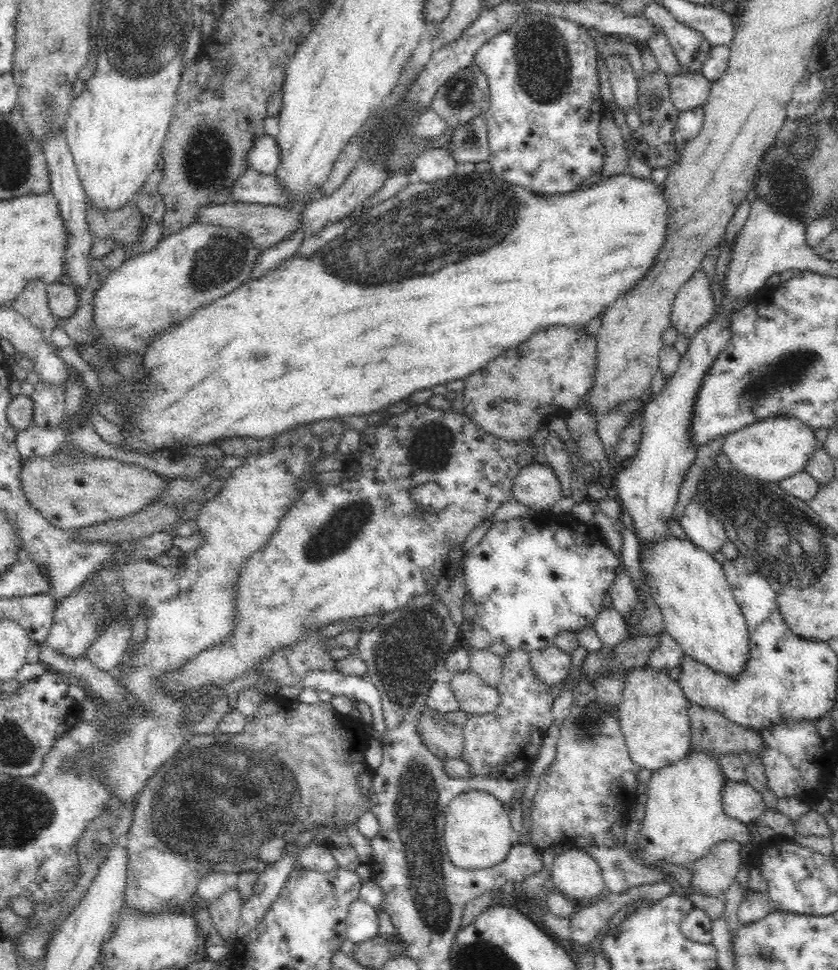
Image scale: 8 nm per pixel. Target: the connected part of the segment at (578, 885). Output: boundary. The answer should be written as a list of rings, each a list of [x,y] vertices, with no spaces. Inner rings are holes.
[[[576,846],[555,855],[551,869],[554,888],[575,904],[593,900],[605,892],[601,862],[594,860]]]

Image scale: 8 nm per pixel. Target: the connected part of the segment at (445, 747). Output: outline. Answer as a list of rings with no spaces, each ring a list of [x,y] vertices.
[[[426,705],[417,716],[415,728],[423,745],[438,760],[461,758],[465,745],[463,727],[448,721],[444,713]]]

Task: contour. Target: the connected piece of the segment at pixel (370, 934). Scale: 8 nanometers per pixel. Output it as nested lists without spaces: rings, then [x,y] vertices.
[[[353,900],[345,918],[349,941],[356,944],[374,939],[379,934],[378,916],[380,915],[380,911],[372,908],[366,901]]]

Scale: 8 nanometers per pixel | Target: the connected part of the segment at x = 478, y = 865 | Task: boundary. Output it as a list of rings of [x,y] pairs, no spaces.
[[[469,790],[459,794],[444,809],[443,837],[450,862],[460,870],[486,870],[504,862],[515,845],[508,809],[486,792]]]

